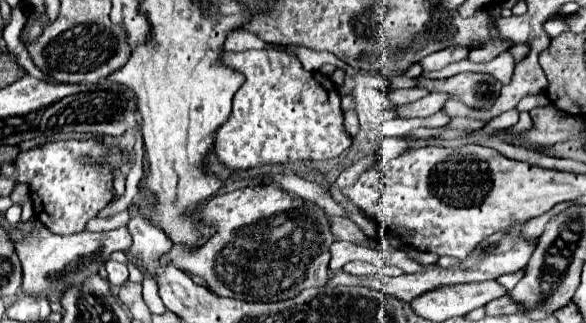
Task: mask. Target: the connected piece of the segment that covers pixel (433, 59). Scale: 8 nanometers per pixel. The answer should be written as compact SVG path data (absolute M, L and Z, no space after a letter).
M453 46L453 48L445 48L441 52L435 52L435 54L429 54L427 58L419 60L419 66L423 68L423 72L435 72L435 70L441 70L453 62L461 62L465 60L469 54L467 48L459 48L459 46Z

